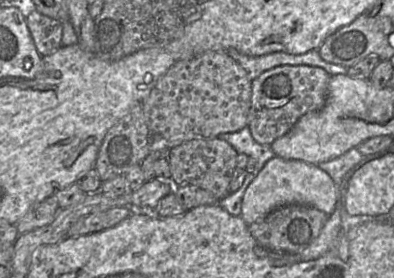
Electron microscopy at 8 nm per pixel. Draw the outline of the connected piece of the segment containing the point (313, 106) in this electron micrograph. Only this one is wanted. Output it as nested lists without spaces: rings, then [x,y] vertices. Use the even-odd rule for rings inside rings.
[[[282,65],[265,71],[252,81],[248,127],[256,142],[271,145],[285,135],[303,115],[322,109],[331,76],[322,68],[309,65]]]

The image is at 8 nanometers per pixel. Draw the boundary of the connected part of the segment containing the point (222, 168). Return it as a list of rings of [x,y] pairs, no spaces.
[[[218,137],[200,138],[172,147],[168,149],[166,156],[173,185],[200,187],[213,193],[218,199],[222,199],[229,193],[229,184],[236,168],[238,152],[228,142]]]

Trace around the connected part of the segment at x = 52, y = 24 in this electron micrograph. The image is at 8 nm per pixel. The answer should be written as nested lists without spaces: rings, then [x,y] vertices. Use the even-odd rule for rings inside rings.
[[[35,9],[27,16],[26,22],[36,49],[42,57],[62,47],[63,25],[60,21]]]

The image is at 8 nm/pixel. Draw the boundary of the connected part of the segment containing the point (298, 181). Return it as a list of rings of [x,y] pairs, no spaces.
[[[274,156],[260,170],[247,187],[241,205],[241,219],[253,224],[273,210],[287,205],[312,206],[325,214],[331,214],[337,203],[337,184],[317,165],[298,160],[285,160]]]

